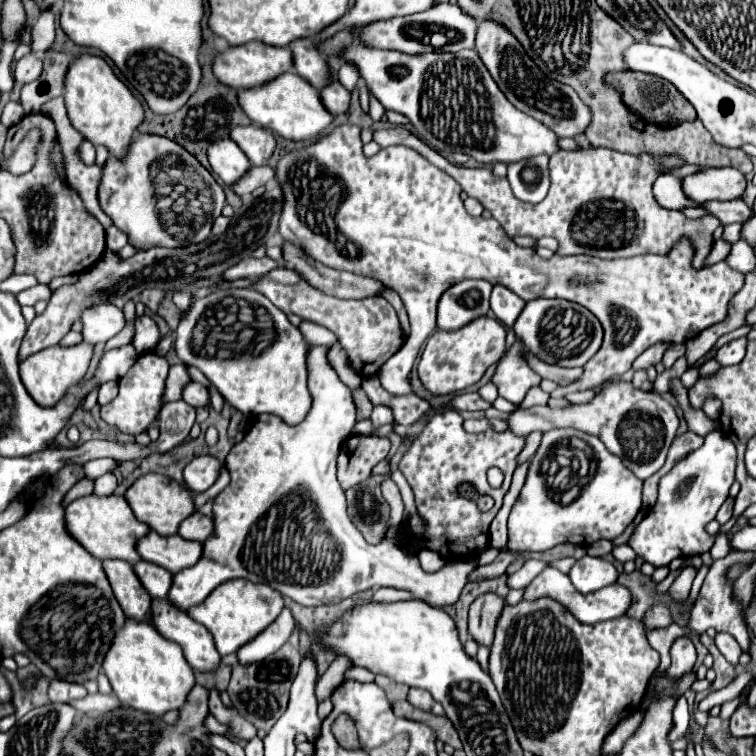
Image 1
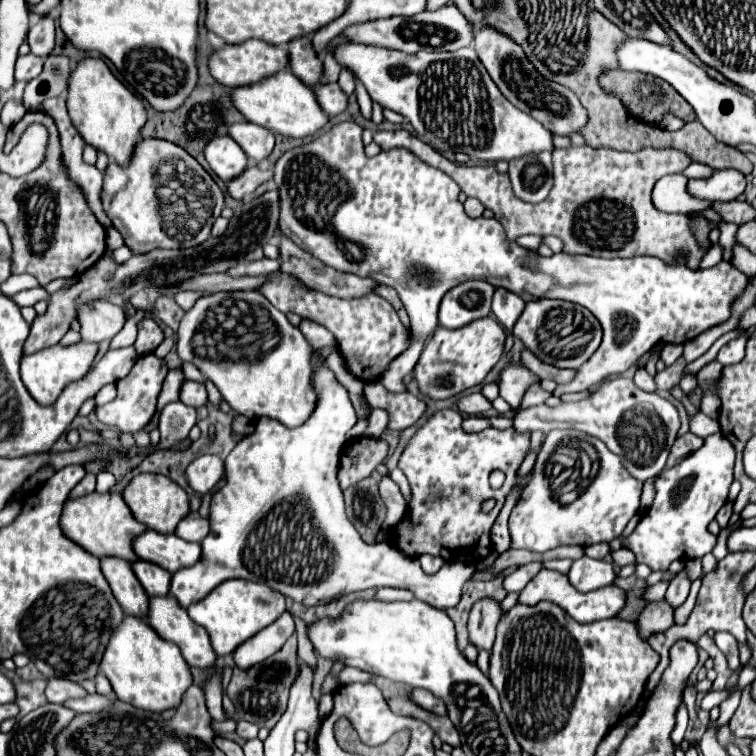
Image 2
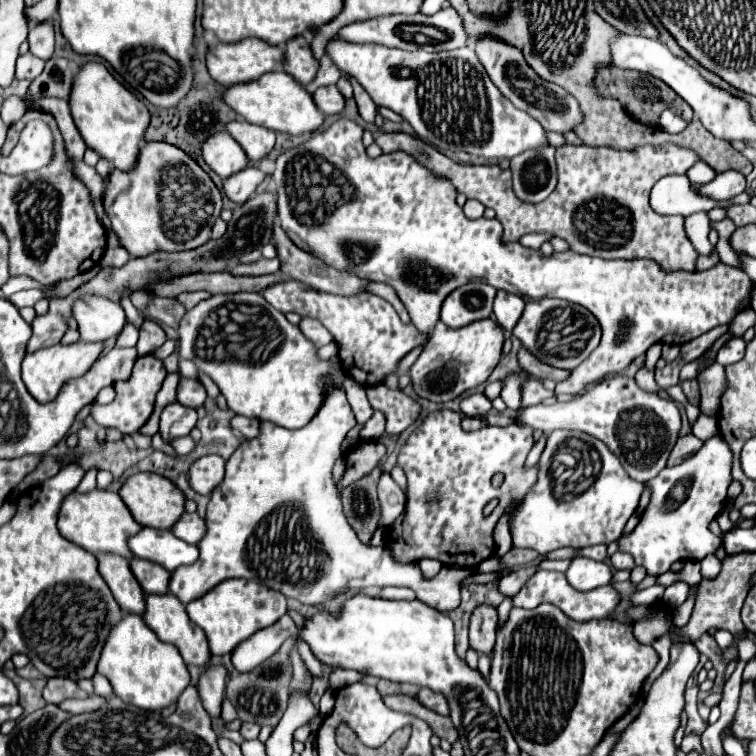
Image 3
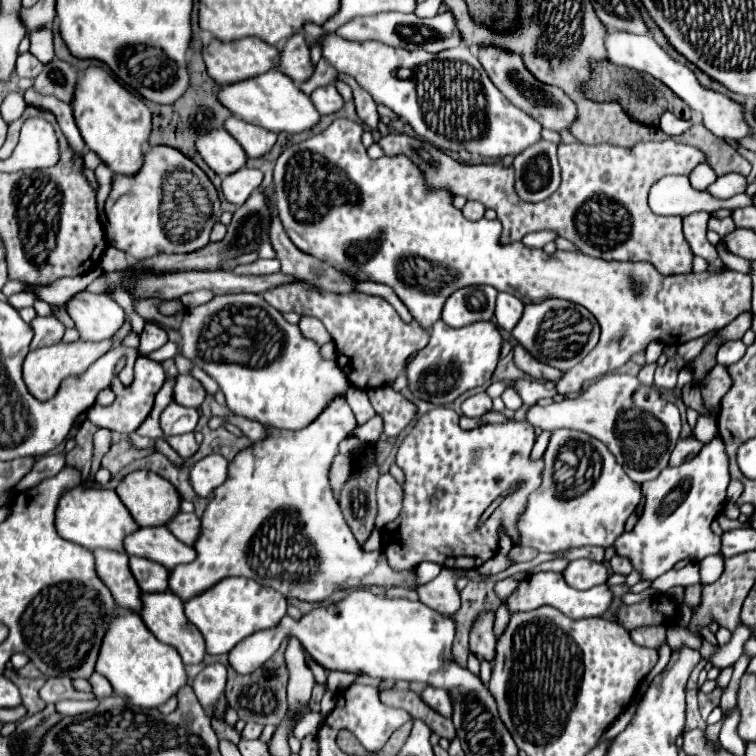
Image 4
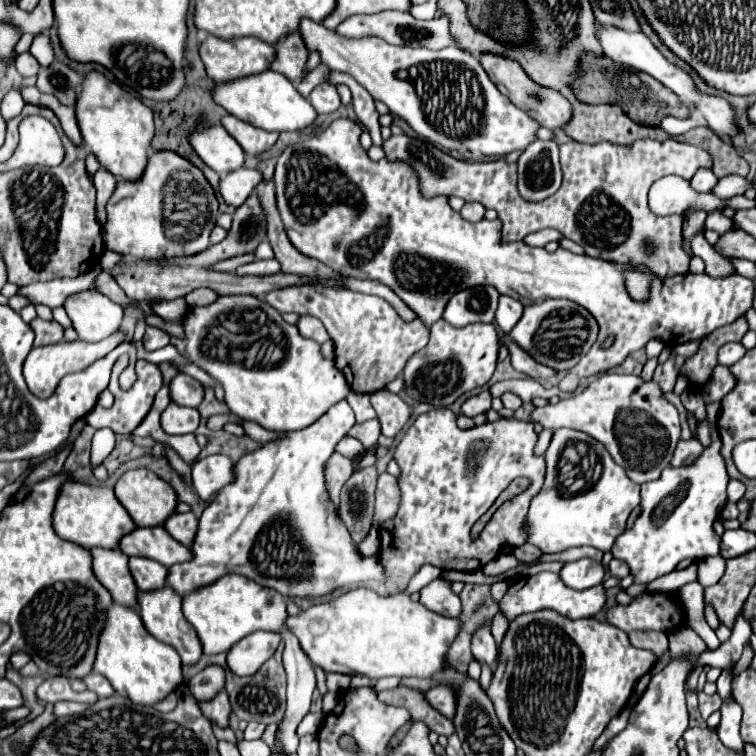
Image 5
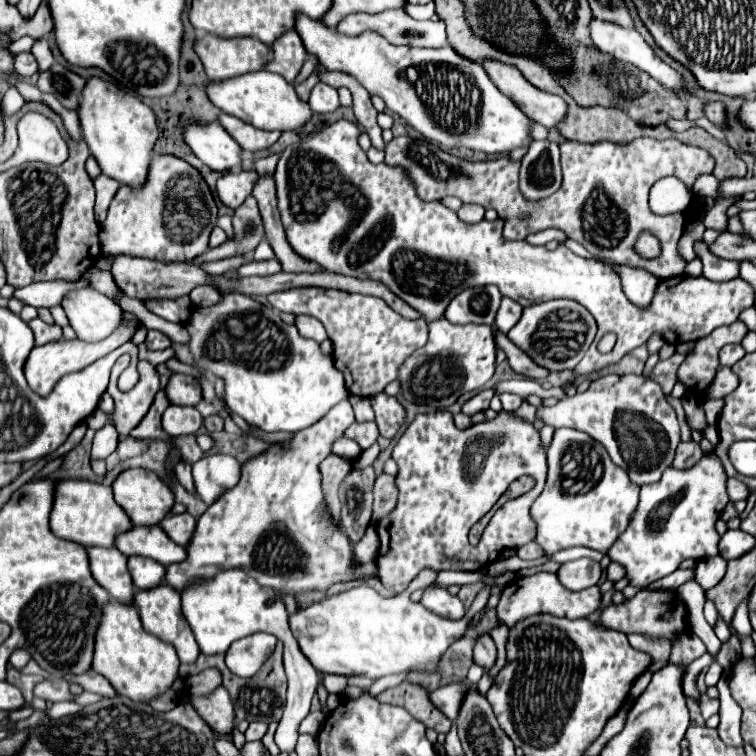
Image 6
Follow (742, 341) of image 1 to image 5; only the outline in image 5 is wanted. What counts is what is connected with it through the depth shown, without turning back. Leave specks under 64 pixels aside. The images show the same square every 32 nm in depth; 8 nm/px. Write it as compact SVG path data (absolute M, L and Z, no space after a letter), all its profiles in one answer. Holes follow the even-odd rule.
M730 342L730 344L724 344L718 352L718 362L722 366L732 366L736 364L742 356L746 354L746 348L740 344L740 342Z

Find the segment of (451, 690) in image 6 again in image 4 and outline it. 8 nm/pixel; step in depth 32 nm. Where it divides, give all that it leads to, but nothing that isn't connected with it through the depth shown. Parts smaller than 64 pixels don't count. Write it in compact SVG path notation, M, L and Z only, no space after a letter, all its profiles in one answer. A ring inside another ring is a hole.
M430 686L430 688L426 688L422 692L422 698L424 698L424 702L428 702L430 708L434 708L436 712L440 712L442 716L446 716L446 718L452 716L452 700L450 700L450 696L448 696L446 690Z

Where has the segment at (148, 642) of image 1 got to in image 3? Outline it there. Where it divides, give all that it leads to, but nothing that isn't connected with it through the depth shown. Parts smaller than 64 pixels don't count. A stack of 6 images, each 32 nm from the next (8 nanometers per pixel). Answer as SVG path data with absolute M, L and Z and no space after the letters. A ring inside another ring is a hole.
M126 614L112 626L96 672L110 680L116 696L144 710L162 710L164 706L176 702L180 692L190 684L190 674L176 646L160 642L138 614Z

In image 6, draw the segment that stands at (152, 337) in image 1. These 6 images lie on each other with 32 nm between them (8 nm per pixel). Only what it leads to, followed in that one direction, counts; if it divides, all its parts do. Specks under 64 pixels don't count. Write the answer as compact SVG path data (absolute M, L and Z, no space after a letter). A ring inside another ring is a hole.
M148 330L148 338L146 338L146 346L150 350L166 350L172 346L172 340L168 336L164 336L158 330Z

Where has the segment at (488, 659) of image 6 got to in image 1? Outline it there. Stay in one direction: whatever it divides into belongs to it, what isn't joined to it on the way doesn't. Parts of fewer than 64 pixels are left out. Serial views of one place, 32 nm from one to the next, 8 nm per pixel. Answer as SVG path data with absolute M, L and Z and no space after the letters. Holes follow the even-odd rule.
M484 594L472 602L470 618L468 618L468 632L472 640L476 640L486 648L492 646L494 628L502 614L502 608L504 608L504 600L496 594Z

